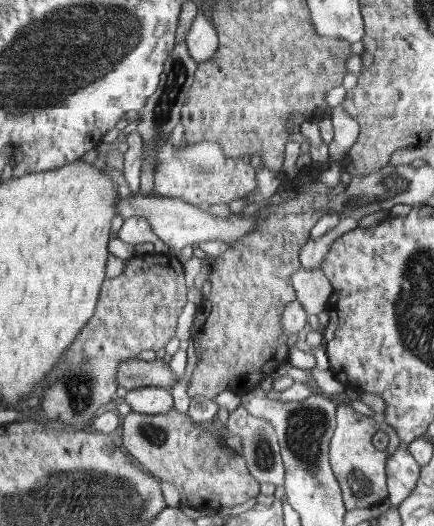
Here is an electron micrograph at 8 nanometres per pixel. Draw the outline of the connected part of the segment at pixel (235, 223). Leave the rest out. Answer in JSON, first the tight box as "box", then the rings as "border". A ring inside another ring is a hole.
{"box":[116,194,259,255],"border":[[[133,194],[131,198],[118,198],[116,202],[116,212],[124,220],[132,216],[146,218],[154,232],[169,246],[170,254],[180,255],[180,250],[186,246],[192,246],[194,242],[210,242],[210,240],[220,240],[227,244],[240,240],[250,234],[252,230],[258,230],[259,224],[253,216],[231,216],[231,218],[216,218],[204,206],[196,206],[188,203],[182,198],[160,197],[155,198],[144,194]]]}

